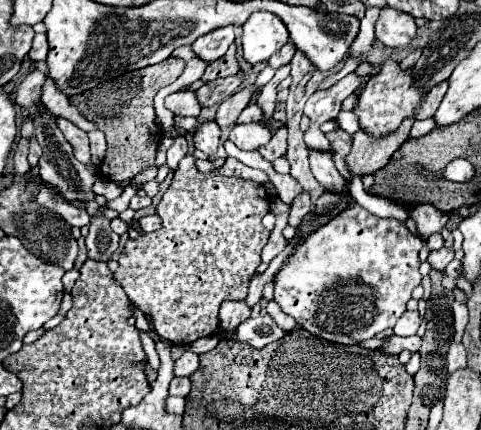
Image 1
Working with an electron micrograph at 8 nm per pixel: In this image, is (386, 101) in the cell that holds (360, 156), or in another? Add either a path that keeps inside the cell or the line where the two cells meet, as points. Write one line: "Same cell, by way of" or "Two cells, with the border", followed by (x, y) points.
Two cells, with the border (361, 128), (375, 137), (384, 137), (396, 131), (407, 117), (413, 116), (416, 120)

